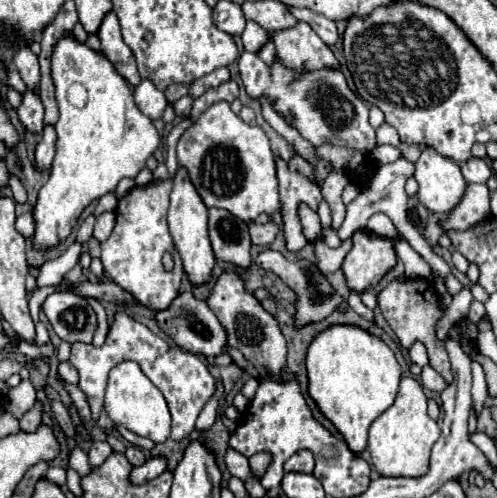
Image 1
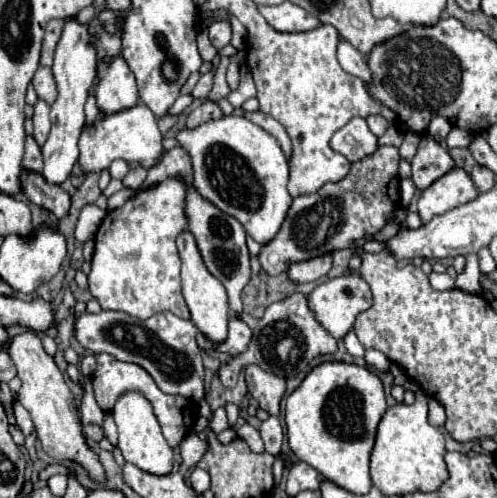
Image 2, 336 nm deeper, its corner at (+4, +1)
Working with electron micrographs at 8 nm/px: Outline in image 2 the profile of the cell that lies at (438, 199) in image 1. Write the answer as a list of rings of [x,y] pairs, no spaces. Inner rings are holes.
[[[454,166],[448,174],[440,176],[428,186],[418,200],[418,214],[422,222],[430,222],[434,216],[444,214],[456,206],[462,206],[478,196],[472,178],[460,166]]]

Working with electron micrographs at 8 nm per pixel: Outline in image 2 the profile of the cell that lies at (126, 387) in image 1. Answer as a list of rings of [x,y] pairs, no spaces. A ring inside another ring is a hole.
[[[140,392],[120,394],[120,398],[116,400],[116,406],[112,410],[112,416],[118,426],[118,448],[122,450],[124,460],[136,464],[140,470],[146,470],[150,474],[158,474],[158,476],[170,474],[172,448],[166,444],[158,418],[152,410],[152,404],[144,398],[144,394],[140,394]]]

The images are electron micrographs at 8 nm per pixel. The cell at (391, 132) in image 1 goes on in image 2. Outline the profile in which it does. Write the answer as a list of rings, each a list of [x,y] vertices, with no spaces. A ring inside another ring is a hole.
[[[378,146],[378,150],[352,164],[344,182],[322,186],[316,194],[304,194],[292,202],[288,216],[278,234],[262,246],[258,260],[268,276],[278,276],[286,264],[302,262],[338,248],[352,246],[364,236],[372,236],[384,228],[392,210],[400,204],[398,196],[398,148]]]

